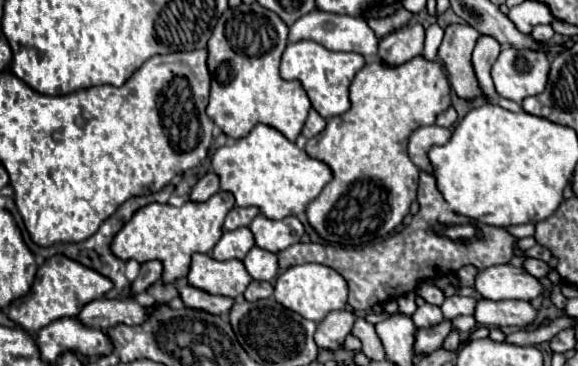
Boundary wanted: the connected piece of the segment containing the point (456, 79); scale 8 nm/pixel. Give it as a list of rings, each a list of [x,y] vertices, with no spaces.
[[[451,24],[445,28],[445,38],[439,48],[439,58],[447,68],[451,86],[455,94],[463,100],[481,98],[481,88],[477,86],[477,76],[473,74],[471,52],[479,38],[479,32],[471,26]]]

